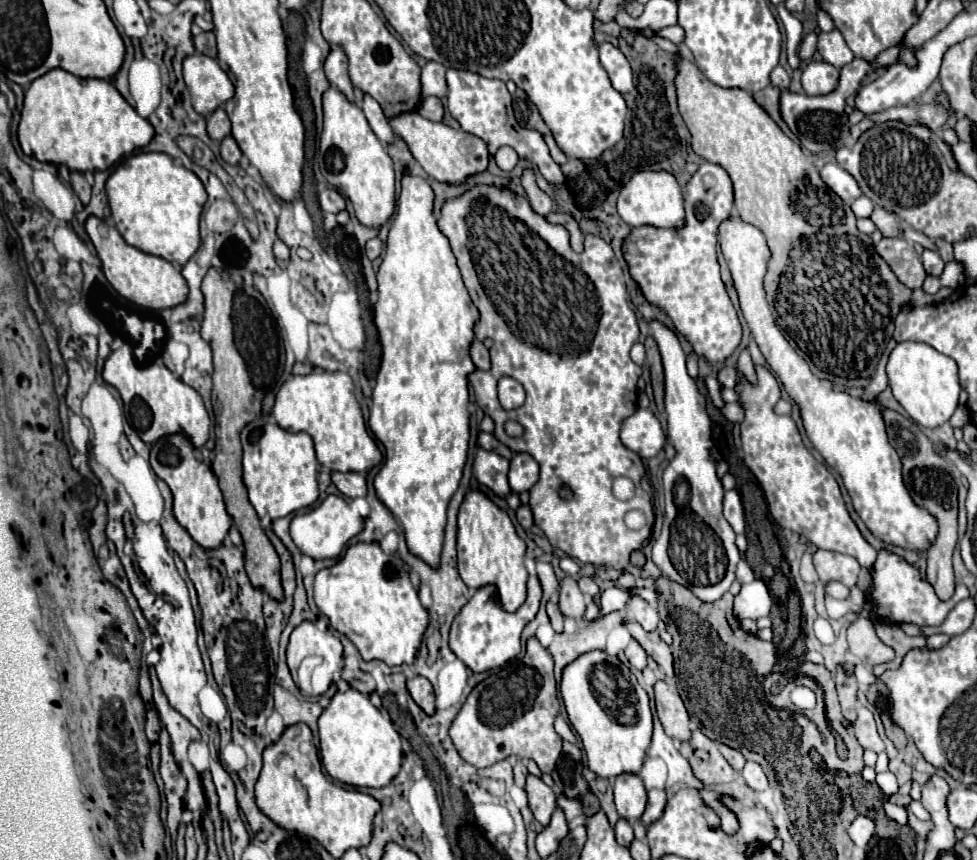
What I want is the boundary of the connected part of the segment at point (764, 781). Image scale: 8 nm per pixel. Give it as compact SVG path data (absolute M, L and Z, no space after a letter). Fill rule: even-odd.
M748 761L748 763L744 765L744 769L740 771L740 775L744 777L744 781L748 783L750 789L754 789L754 791L764 791L764 789L768 789L768 777L764 775L764 771L762 771L762 767L760 767L758 763Z

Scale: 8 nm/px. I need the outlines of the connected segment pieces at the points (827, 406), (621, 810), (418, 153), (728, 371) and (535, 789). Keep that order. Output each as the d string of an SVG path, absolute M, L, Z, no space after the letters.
M734 215L720 225L718 237L720 237L722 255L728 261L728 267L730 267L732 277L734 277L734 285L736 285L736 291L740 297L742 315L744 315L750 331L752 331L752 337L758 343L770 371L780 379L780 383L784 385L784 391L800 407L802 423L804 423L804 429L806 429L806 435L808 435L812 447L824 457L824 461L836 473L840 473L844 487L848 489L848 495L852 497L852 505L854 505L856 513L862 517L866 527L876 537L880 537L884 543L894 543L894 545L900 545L904 549L916 549L916 551L926 549L928 543L936 537L936 519L930 513L924 513L924 509L920 509L918 505L912 505L912 499L908 497L908 491L904 489L902 463L900 463L900 457L894 451L894 447L890 447L888 435L886 435L886 423L884 423L884 411L886 409L876 401L866 401L860 397L852 397L846 391L836 391L832 381L826 381L826 379L812 375L808 363L786 341L782 329L778 327L778 323L774 323L774 315L766 303L766 295L764 295L764 287L762 287L762 277L766 273L766 261L768 261L768 247L766 247L766 241L764 241L764 235L760 233L760 229L740 221L740 217Z
M620 775L614 785L614 803L618 815L626 821L640 819L646 809L646 789L638 775Z
M418 111L400 113L396 117L388 119L394 133L398 133L406 143L414 159L420 163L420 167L426 171L428 177L448 183L448 185L462 185L468 177L476 173L484 173L488 167L488 149L484 141L478 137L472 137L470 133L456 131L444 123L432 123L418 115Z
M722 367L720 371L718 371L718 381L724 385L724 387L736 387L736 383L738 383L738 371L736 371L736 367Z
M528 775L526 793L528 793L528 805L534 813L534 817L546 827L550 823L554 809L556 809L556 799L554 799L552 789L540 777Z

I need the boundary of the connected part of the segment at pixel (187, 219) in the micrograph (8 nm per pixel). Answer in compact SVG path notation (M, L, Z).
M138 153L124 159L106 181L106 196L111 217L124 241L144 253L184 265L200 247L200 215L208 199L202 181L186 167L176 167L166 153Z

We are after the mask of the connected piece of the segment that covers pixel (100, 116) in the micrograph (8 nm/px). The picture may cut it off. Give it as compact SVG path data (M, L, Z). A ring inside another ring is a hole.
M52 69L44 77L38 77L30 83L24 96L22 117L18 123L18 141L26 155L30 151L42 163L66 165L72 171L106 171L116 163L120 157L130 155L136 149L146 147L154 137L152 125L142 119L114 89L110 81L102 79L80 79L64 69Z

